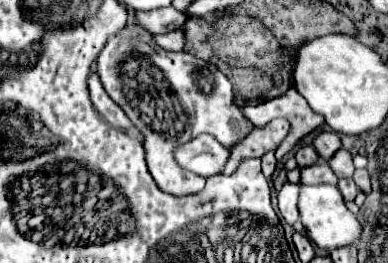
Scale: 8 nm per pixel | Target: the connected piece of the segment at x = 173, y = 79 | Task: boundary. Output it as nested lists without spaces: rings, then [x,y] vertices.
[[[130,19],[100,51],[96,59],[96,75],[110,99],[114,99],[142,131],[146,163],[156,185],[174,197],[196,195],[204,189],[206,181],[174,161],[174,145],[182,145],[202,133],[238,145],[250,135],[254,125],[234,103],[232,83],[214,63],[184,51],[164,51],[150,41],[152,33],[138,25],[138,21]]]

